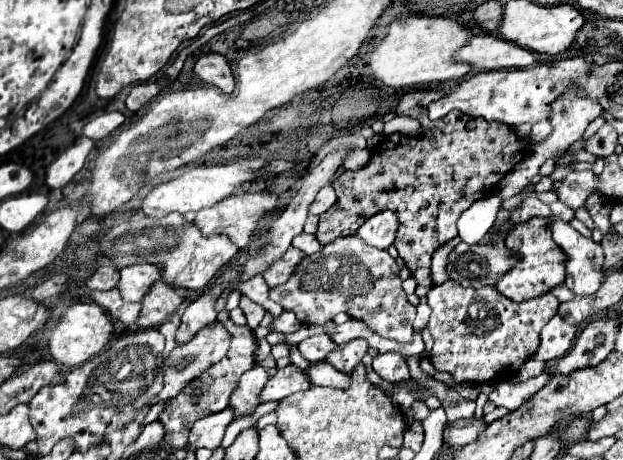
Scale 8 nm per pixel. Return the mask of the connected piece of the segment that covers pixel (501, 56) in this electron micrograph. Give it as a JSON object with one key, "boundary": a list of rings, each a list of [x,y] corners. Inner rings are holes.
{"boundary":[[[479,34],[473,38],[473,42],[469,42],[469,46],[465,46],[465,50],[457,52],[457,58],[473,64],[475,70],[503,70],[503,68],[527,68],[531,64],[535,64],[535,54],[527,48],[521,48],[517,44],[511,44],[495,34]]]}

